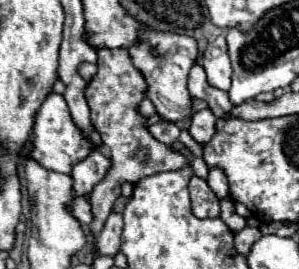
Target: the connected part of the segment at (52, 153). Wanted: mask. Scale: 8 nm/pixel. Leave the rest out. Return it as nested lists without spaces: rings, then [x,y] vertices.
[[[51,92],[45,102],[41,104],[39,112],[37,112],[37,118],[35,118],[35,126],[33,126],[33,152],[31,152],[31,158],[39,160],[45,168],[49,170],[55,170],[55,172],[65,172],[69,174],[73,164],[83,160],[89,150],[91,150],[91,142],[85,140],[79,132],[79,128],[73,124],[71,120],[71,114],[69,114],[69,108],[67,108],[67,102],[61,94],[55,94]]]

